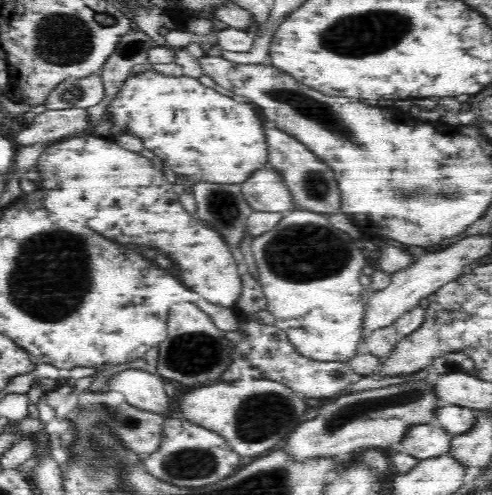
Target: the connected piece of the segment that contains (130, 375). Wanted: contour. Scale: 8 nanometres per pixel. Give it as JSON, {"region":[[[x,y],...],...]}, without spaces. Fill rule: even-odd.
{"region":[[[145,369],[124,370],[110,376],[105,390],[122,393],[129,405],[156,413],[164,412],[170,404],[164,386],[162,378]]]}

